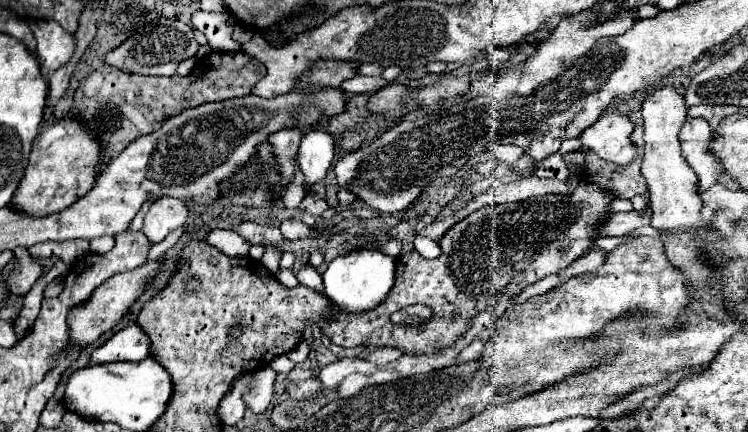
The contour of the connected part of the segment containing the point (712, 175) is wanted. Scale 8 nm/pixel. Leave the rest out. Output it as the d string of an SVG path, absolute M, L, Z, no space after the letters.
M687 117L687 121L681 127L679 139L683 147L683 157L697 171L701 187L699 193L703 193L711 185L715 185L717 177L723 173L719 161L707 151L707 145L713 139L713 131L707 121L701 121L701 117Z

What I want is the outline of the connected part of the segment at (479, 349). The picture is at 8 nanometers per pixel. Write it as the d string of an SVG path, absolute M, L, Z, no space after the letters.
M473 341L465 351L459 353L459 357L457 357L455 363L467 363L467 361L479 359L481 353L483 353L483 349L485 349L485 345L487 345L487 341Z

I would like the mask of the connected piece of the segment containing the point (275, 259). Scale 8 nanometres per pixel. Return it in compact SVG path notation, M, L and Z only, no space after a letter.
M267 247L265 249L265 255L263 255L263 259L261 259L261 263L269 269L269 271L275 271L277 267L279 267L279 249L275 249L275 247Z

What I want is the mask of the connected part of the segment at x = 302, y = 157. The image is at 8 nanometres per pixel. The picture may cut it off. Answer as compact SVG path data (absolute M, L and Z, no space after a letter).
M319 129L307 131L299 147L299 167L305 175L305 187L311 187L325 179L327 169L335 157L335 139Z

